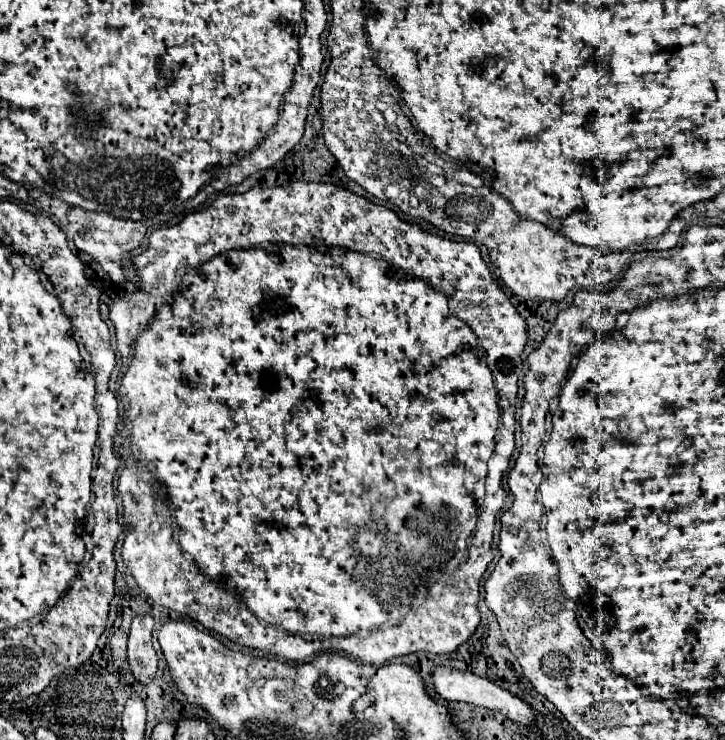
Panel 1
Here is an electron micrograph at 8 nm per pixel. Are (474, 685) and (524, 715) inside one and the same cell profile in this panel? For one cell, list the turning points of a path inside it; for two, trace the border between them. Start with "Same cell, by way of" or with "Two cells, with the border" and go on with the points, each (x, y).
Same cell, by way of (500, 696)

